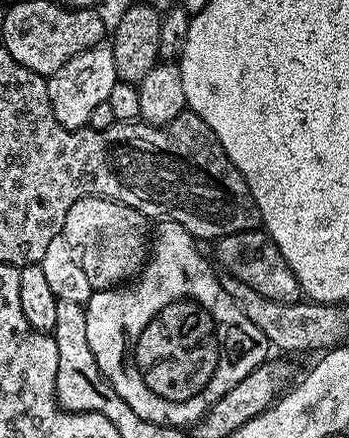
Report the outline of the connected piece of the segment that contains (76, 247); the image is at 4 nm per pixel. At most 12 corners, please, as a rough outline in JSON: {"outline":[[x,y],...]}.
{"outline":[[97,196],[62,234],[94,290],[131,281],[150,252],[149,217]]}

